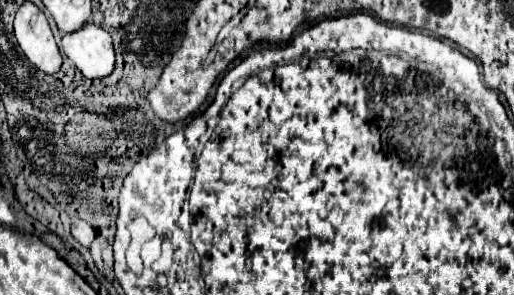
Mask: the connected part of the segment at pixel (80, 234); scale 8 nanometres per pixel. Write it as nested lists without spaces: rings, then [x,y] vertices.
[[[76,219],[76,221],[72,223],[72,237],[74,237],[80,245],[90,247],[90,243],[92,243],[94,237],[96,237],[96,233],[94,233],[94,229],[92,229],[86,221]]]

